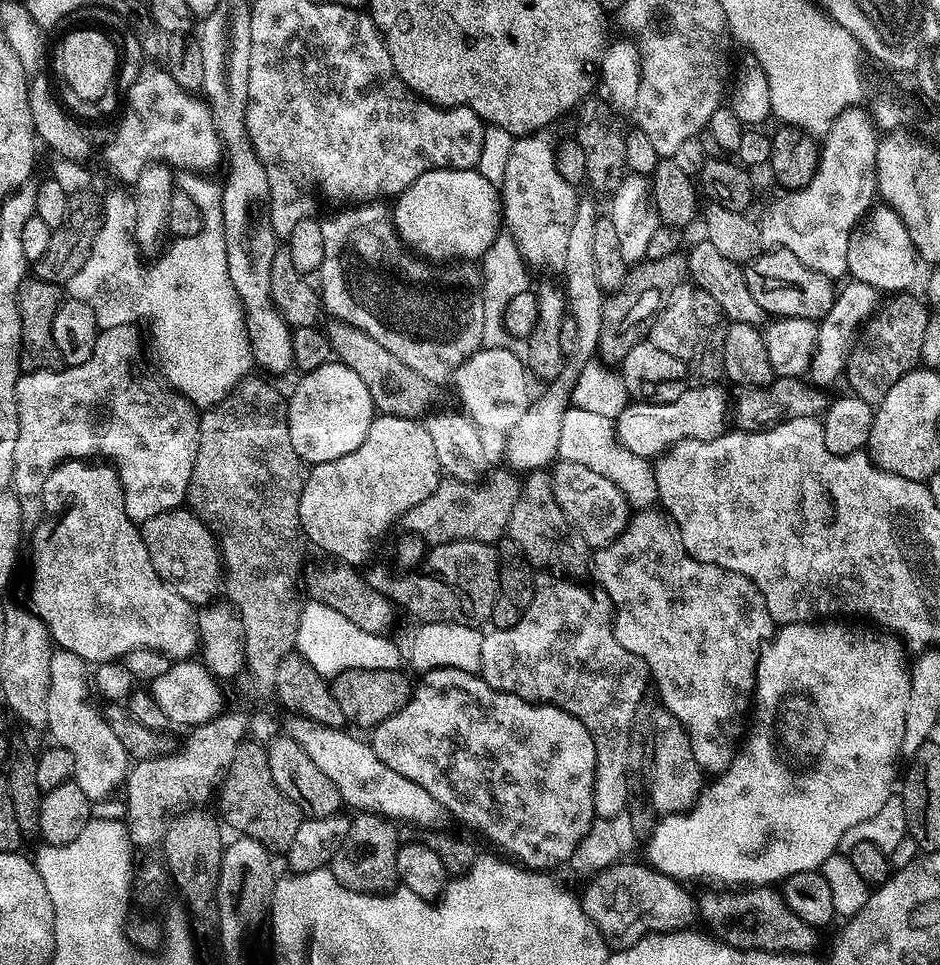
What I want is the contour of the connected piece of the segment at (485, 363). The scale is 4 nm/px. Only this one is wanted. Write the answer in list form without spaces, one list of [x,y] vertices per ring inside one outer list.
[[[481,347],[480,351],[463,360],[454,369],[454,385],[460,395],[459,407],[481,433],[500,432],[506,434],[526,414],[530,403],[528,396],[528,380],[530,373],[525,361],[520,360],[508,348]]]

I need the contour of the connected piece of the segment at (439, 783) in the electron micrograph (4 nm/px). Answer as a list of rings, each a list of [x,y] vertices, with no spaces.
[[[435,668],[423,673],[415,681],[411,696],[390,718],[370,732],[370,743],[374,754],[390,766],[390,770],[403,774],[410,778],[410,782],[416,782],[439,802],[441,809],[448,812],[456,820],[461,820],[468,828],[481,832],[492,844],[497,844],[504,852],[509,852],[517,865],[528,870],[552,870],[555,864],[567,865],[572,855],[578,850],[579,843],[587,836],[592,826],[592,821],[597,818],[596,807],[594,806],[594,782],[596,781],[596,751],[594,750],[594,738],[578,718],[574,718],[566,710],[555,708],[553,704],[538,704],[530,700],[523,700],[514,694],[506,694],[502,690],[494,690],[484,680],[483,676],[467,672],[466,670],[454,670],[453,668]]]

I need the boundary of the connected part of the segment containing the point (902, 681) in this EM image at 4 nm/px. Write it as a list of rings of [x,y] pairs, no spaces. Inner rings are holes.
[[[809,622],[809,623],[806,623],[806,624],[785,624],[785,625],[783,625],[783,627],[781,627],[781,628],[780,628],[780,629],[779,629],[779,631],[777,631],[777,632],[776,632],[776,633],[775,633],[775,635],[773,635],[773,637],[772,637],[772,639],[771,639],[771,640],[769,640],[769,641],[768,641],[768,643],[767,643],[767,644],[765,644],[765,645],[764,645],[764,647],[763,647],[763,648],[761,648],[761,649],[760,649],[760,661],[758,661],[758,662],[757,662],[757,664],[756,664],[756,685],[755,685],[755,687],[754,687],[754,695],[753,695],[753,698],[752,698],[752,702],[751,702],[751,705],[750,705],[750,719],[749,719],[749,720],[748,720],[748,721],[747,721],[747,724],[746,724],[746,731],[745,731],[745,732],[744,732],[744,733],[743,733],[743,736],[742,736],[742,739],[741,739],[741,741],[740,741],[740,743],[739,743],[739,745],[738,745],[738,747],[737,747],[737,750],[736,750],[736,757],[734,757],[734,758],[733,758],[733,760],[732,760],[732,761],[731,761],[731,762],[730,762],[730,766],[729,766],[729,767],[728,767],[728,768],[727,768],[727,770],[726,770],[726,771],[725,771],[725,772],[722,772],[722,773],[719,773],[719,775],[717,775],[717,776],[716,776],[716,777],[715,777],[715,779],[713,779],[713,780],[716,780],[716,781],[714,781],[714,782],[713,782],[713,784],[712,784],[712,785],[710,785],[710,786],[709,786],[709,788],[708,788],[708,785],[707,785],[707,787],[705,787],[705,788],[704,788],[704,789],[703,789],[703,791],[701,791],[701,793],[700,793],[700,795],[699,795],[699,796],[697,796],[697,798],[696,798],[696,803],[695,803],[695,804],[693,804],[693,805],[691,805],[691,807],[689,807],[689,808],[688,808],[688,809],[687,809],[687,810],[685,810],[685,811],[683,811],[683,812],[674,812],[674,813],[671,813],[671,814],[668,814],[668,815],[665,815],[665,816],[664,816],[664,817],[663,817],[663,818],[660,818],[660,819],[657,819],[657,820],[656,820],[656,821],[655,821],[655,824],[654,824],[654,827],[653,827],[653,829],[652,829],[652,831],[651,831],[651,833],[650,833],[650,835],[649,835],[649,836],[648,836],[648,837],[647,837],[647,840],[648,840],[648,839],[649,839],[649,840],[648,840],[648,858],[646,858],[646,860],[647,860],[647,863],[648,863],[648,864],[649,864],[649,865],[651,865],[651,867],[652,867],[652,868],[654,868],[654,869],[655,869],[655,870],[656,870],[656,871],[658,871],[658,872],[661,872],[661,873],[662,873],[662,874],[664,874],[664,875],[666,875],[666,876],[669,876],[669,877],[670,877],[670,878],[671,878],[671,879],[672,879],[672,880],[678,880],[678,881],[681,881],[681,882],[689,882],[689,881],[688,881],[688,880],[713,880],[713,882],[714,882],[714,883],[716,883],[716,884],[725,884],[725,886],[726,886],[726,887],[728,887],[728,888],[725,888],[725,889],[728,889],[728,890],[732,890],[732,889],[735,889],[735,888],[736,888],[736,887],[737,887],[737,886],[776,886],[776,885],[779,885],[779,884],[780,884],[780,883],[781,883],[781,882],[783,882],[783,881],[785,881],[785,880],[789,880],[789,878],[791,878],[791,877],[792,877],[792,876],[793,876],[793,875],[794,875],[794,874],[802,874],[802,873],[803,873],[803,872],[815,872],[815,871],[817,871],[817,870],[818,870],[818,869],[819,869],[819,868],[820,868],[820,867],[822,867],[822,865],[823,865],[823,864],[824,864],[824,863],[825,863],[825,862],[826,862],[826,858],[830,858],[830,857],[831,857],[831,856],[834,856],[834,855],[837,855],[837,853],[836,853],[836,847],[837,847],[837,846],[838,846],[838,842],[839,842],[839,841],[841,841],[841,837],[842,837],[842,834],[843,834],[843,833],[845,833],[845,831],[846,831],[846,830],[847,830],[847,829],[851,829],[851,828],[852,828],[852,827],[853,827],[853,826],[855,826],[855,825],[857,825],[857,824],[859,824],[859,823],[860,823],[860,822],[865,822],[865,821],[866,821],[866,820],[867,820],[867,819],[868,819],[868,818],[872,818],[872,817],[874,817],[874,814],[876,814],[876,813],[878,813],[878,810],[880,810],[880,809],[881,809],[881,807],[882,807],[882,804],[883,804],[883,803],[884,803],[884,802],[886,802],[886,800],[887,800],[887,798],[888,798],[888,796],[890,796],[890,795],[893,795],[893,792],[894,792],[894,788],[891,788],[891,784],[892,784],[892,779],[894,779],[894,778],[895,778],[895,776],[896,776],[896,768],[895,768],[895,764],[896,764],[896,760],[897,760],[897,761],[898,761],[898,757],[899,757],[899,756],[900,756],[900,747],[901,747],[901,746],[902,746],[902,729],[904,729],[904,728],[905,728],[905,726],[906,726],[906,698],[907,698],[907,697],[908,697],[908,695],[909,695],[909,694],[910,694],[910,682],[909,682],[909,681],[908,681],[908,678],[909,678],[909,675],[910,675],[910,672],[909,672],[909,669],[908,669],[908,668],[907,668],[907,667],[906,667],[906,662],[905,662],[905,666],[904,666],[904,652],[905,652],[905,649],[904,649],[904,648],[903,648],[903,647],[902,647],[902,644],[901,644],[901,641],[900,641],[900,640],[899,640],[899,639],[896,639],[896,638],[892,638],[892,641],[888,641],[888,640],[883,640],[883,638],[882,638],[882,637],[880,637],[880,636],[875,636],[875,634],[874,634],[874,633],[872,633],[872,632],[863,632],[863,630],[862,630],[862,629],[860,629],[860,628],[847,628],[847,626],[846,626],[846,625],[844,625],[844,624],[847,624],[847,623],[844,623],[844,622]]]

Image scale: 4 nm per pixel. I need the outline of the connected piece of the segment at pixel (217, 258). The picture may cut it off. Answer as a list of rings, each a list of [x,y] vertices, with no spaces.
[[[108,192],[102,196],[100,229],[94,238],[90,258],[82,262],[82,270],[78,270],[78,274],[74,274],[74,278],[70,278],[66,285],[67,295],[71,299],[86,302],[90,310],[94,310],[97,329],[123,324],[139,325],[140,320],[145,320],[148,323],[147,335],[152,335],[152,348],[156,351],[156,360],[165,378],[185,396],[181,397],[189,405],[200,410],[218,403],[229,389],[254,368],[248,332],[244,329],[244,311],[226,270],[224,231],[220,226],[220,206],[215,199],[203,201],[202,218],[204,228],[199,234],[181,240],[173,239],[172,245],[153,264],[140,264],[140,256],[136,253],[137,237],[134,235],[135,199],[129,193],[127,196],[124,192]]]

